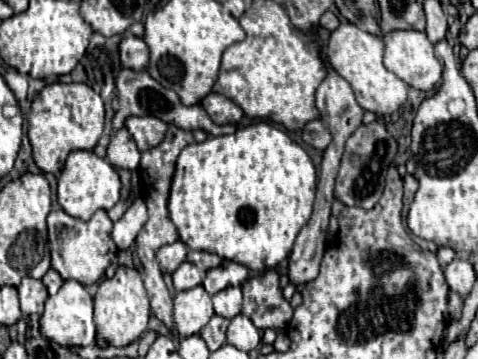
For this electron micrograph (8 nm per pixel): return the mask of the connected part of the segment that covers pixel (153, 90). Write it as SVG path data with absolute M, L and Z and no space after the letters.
M120 70L116 82L116 96L120 100L120 110L116 112L112 126L114 130L124 126L124 120L130 116L158 116L160 120L164 120L166 124L174 124L182 130L204 130L210 136L222 136L222 134L232 134L236 130L236 126L228 124L228 126L218 126L214 124L208 114L204 112L204 108L200 104L194 106L184 106L178 98L178 94L170 88L164 88L162 84L158 84L146 70L142 72L134 72L134 70Z

